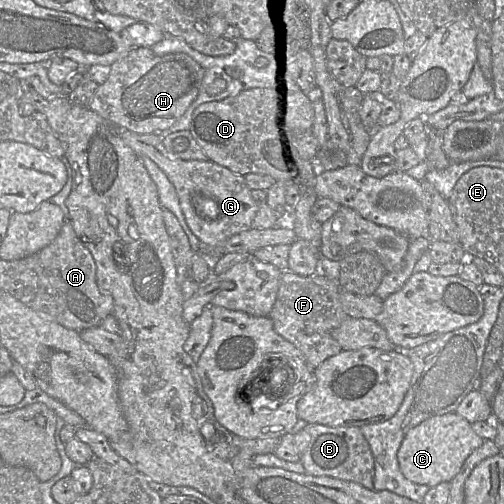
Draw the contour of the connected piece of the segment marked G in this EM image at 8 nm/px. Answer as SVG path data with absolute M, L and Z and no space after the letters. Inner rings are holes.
M124 129L123 141L138 155L153 160L175 187L185 221L205 247L215 247L229 237L252 228L258 203L251 196L244 176L209 160L181 160L167 152L160 134L138 134Z

